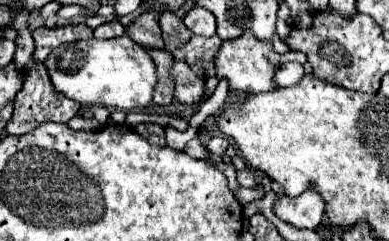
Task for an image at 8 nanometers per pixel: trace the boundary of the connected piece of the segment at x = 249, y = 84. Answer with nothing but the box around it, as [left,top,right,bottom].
[214,31,306,99]

